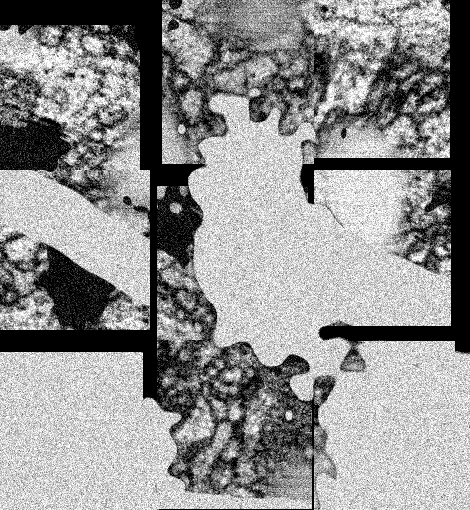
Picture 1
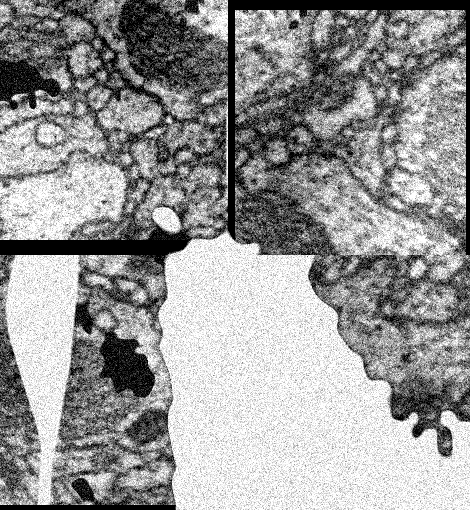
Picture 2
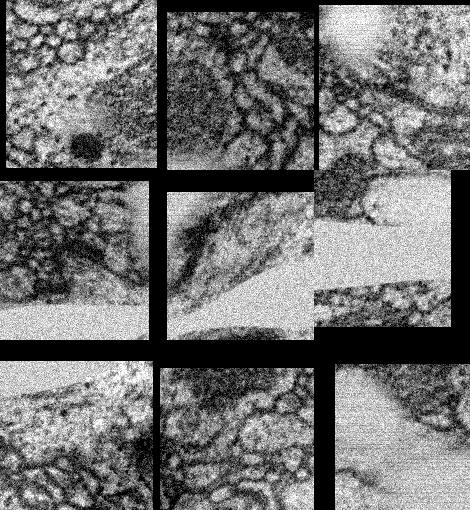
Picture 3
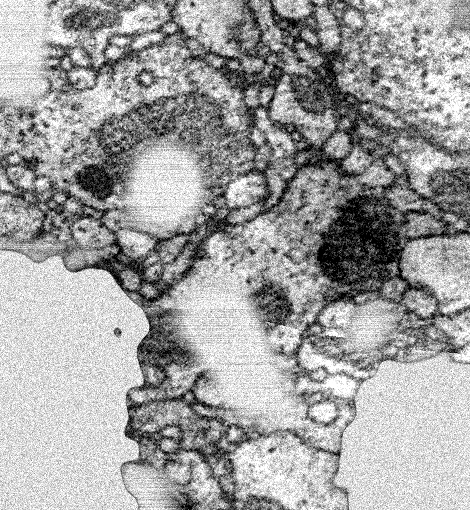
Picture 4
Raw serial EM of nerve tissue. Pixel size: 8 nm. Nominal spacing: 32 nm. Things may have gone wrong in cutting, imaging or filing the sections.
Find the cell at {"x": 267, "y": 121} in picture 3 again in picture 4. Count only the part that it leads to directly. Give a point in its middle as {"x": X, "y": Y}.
{"x": 262, "y": 156}

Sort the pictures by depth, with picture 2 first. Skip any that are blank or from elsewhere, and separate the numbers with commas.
2, 4, 1, 3

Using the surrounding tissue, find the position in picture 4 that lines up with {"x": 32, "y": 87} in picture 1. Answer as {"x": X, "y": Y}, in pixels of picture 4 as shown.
{"x": 103, "y": 131}

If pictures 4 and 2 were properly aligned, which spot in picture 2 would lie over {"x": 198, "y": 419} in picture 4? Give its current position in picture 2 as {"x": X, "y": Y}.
{"x": 158, "y": 142}

